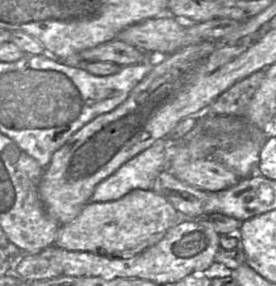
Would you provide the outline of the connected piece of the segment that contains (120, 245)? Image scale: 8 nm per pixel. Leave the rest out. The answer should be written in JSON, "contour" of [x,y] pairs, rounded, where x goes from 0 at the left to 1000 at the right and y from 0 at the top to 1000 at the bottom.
{"contour":[[[493,661],[420,703],[319,706],[264,773],[214,790],[199,860],[246,878],[475,902],[576,846],[598,811],[652,773],[652,752],[591,685],[551,664]]]}

